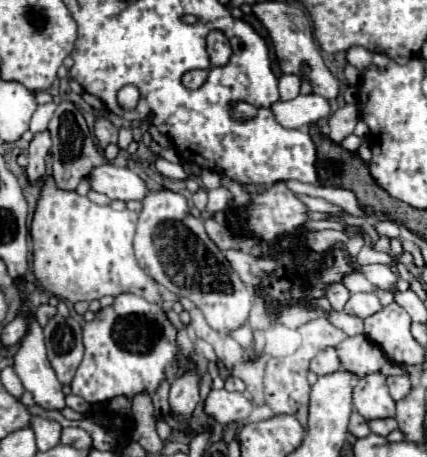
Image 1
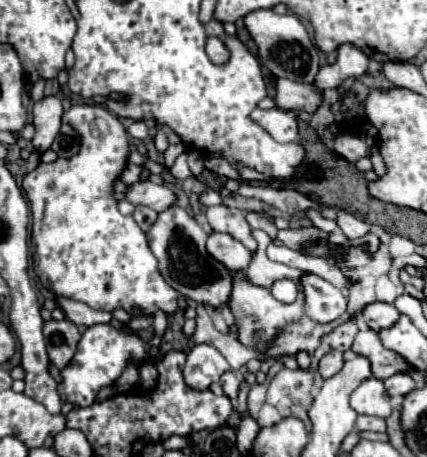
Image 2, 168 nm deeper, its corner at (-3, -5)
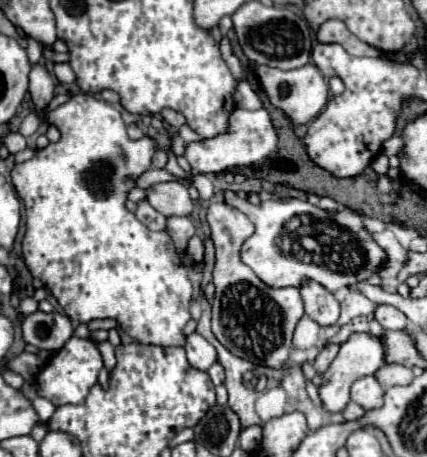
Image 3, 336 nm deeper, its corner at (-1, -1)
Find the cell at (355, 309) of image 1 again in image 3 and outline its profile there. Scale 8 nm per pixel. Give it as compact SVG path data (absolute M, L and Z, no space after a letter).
M381 305L375 311L375 321L381 323L385 329L389 331L401 331L407 327L407 317L403 317L403 313L399 313L399 309L391 307L391 305Z

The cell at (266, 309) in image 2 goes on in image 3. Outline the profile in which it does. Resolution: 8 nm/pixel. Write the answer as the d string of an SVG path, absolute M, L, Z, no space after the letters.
M211 203L207 209L207 221L211 225L211 239L215 243L213 283L217 287L215 297L211 299L211 331L233 355L255 365L281 369L291 351L293 329L303 317L303 299L299 289L273 289L241 261L241 245L247 237L251 237L255 227L239 209L227 203Z

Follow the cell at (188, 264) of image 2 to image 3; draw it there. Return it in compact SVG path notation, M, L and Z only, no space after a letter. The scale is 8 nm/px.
M169 217L167 219L167 231L171 233L173 243L179 251L185 251L187 241L191 239L191 235L195 235L195 227L193 227L189 217Z

